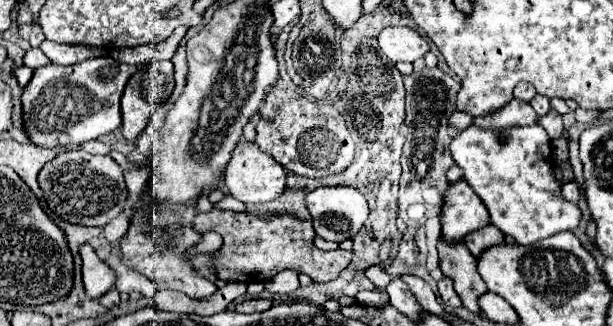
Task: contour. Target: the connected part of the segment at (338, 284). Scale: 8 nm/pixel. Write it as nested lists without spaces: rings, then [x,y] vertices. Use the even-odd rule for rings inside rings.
[[[344,269],[335,280],[332,280],[330,282],[313,283],[312,285],[309,285],[308,287],[301,287],[300,289],[298,289],[298,300],[311,301],[311,302],[315,303],[316,305],[321,306],[326,301],[336,298],[337,294],[340,293],[340,291],[343,290],[344,287],[346,285],[348,285],[354,278],[354,277],[352,277],[352,279],[350,279],[350,281],[346,281],[346,279],[342,279],[342,273],[344,273],[344,271],[346,271],[346,269]]]

